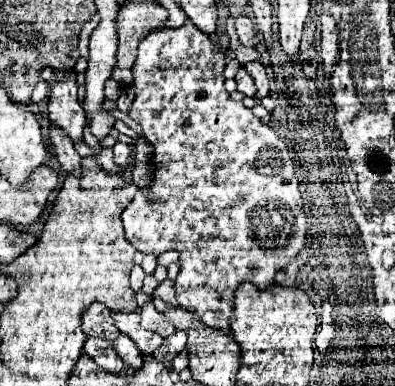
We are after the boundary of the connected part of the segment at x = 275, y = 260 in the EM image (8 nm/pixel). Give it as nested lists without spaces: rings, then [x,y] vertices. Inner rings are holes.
[[[190,20],[178,30],[164,28],[162,32],[152,32],[140,42],[134,64],[136,98],[128,116],[142,126],[146,140],[154,148],[150,162],[156,170],[150,194],[156,202],[150,204],[138,192],[122,212],[122,222],[126,240],[138,252],[154,256],[170,248],[180,252],[182,270],[176,278],[178,304],[194,312],[210,328],[230,334],[228,322],[234,290],[243,282],[256,284],[260,290],[274,282],[274,274],[294,258],[298,248],[304,248],[302,236],[306,244],[306,210],[302,208],[302,196],[298,196],[302,176],[296,170],[296,158],[268,124],[262,124],[244,104],[230,100],[224,88],[224,66],[220,48]],[[264,232],[286,232],[286,236],[270,252],[264,244]]]

